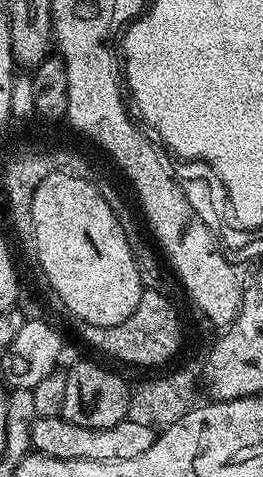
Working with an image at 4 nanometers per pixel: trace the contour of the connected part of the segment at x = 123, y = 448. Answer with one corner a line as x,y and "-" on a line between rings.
41,415
31,427
31,446
38,454
58,459
84,459
85,461
129,461
132,457
141,457
153,445
156,428
149,425
137,425
127,418
109,429
89,429
85,425
73,425
73,421
59,415

